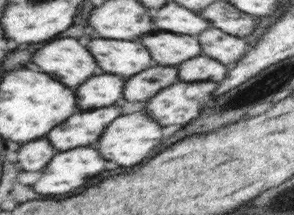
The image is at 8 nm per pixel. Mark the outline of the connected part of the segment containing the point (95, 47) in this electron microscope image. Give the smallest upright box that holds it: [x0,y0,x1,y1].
[88,38,152,76]

